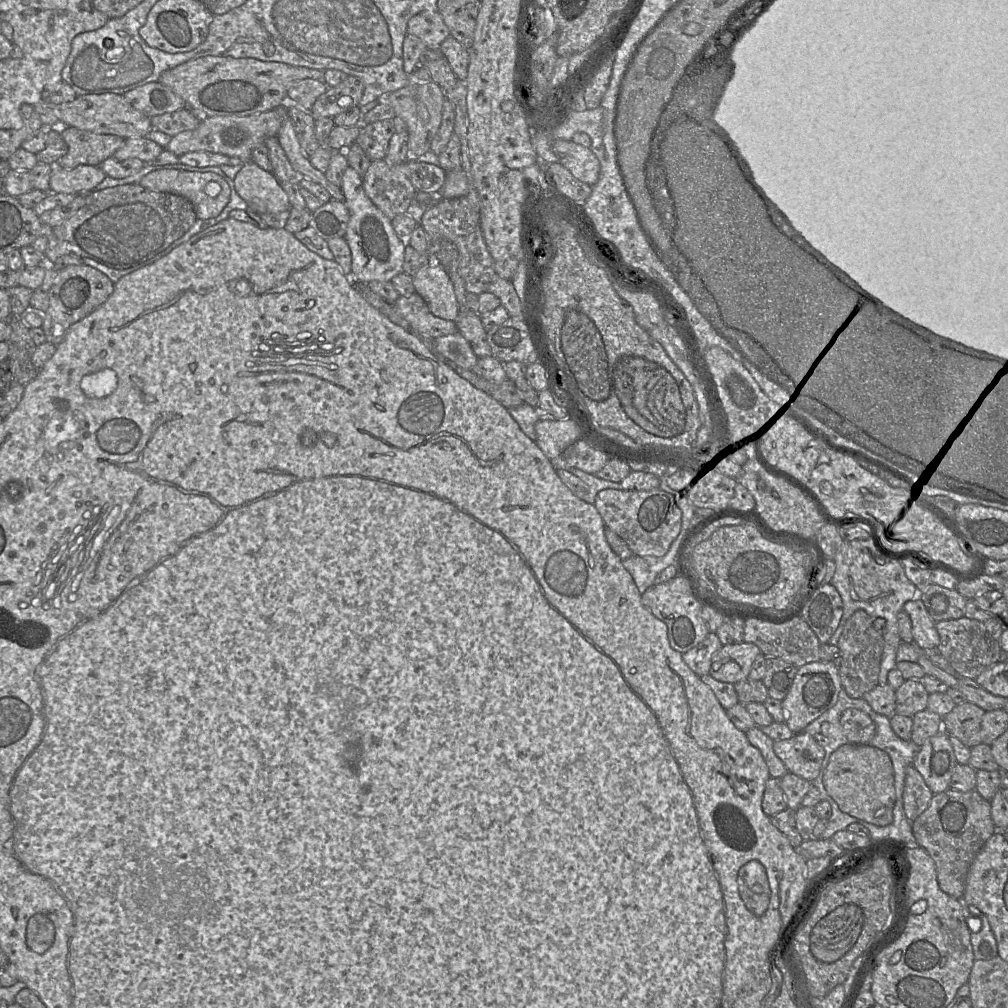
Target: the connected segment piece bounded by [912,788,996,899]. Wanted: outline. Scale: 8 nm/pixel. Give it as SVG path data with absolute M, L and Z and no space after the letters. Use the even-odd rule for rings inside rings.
M948 788L932 796L927 809L912 821L912 832L920 847L935 863L940 889L955 899L961 899L970 865L986 841L996 832L996 826L991 817L990 801L985 800L976 790L960 792Z

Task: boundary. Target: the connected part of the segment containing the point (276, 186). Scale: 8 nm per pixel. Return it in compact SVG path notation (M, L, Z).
M253 162L244 163L233 180L237 194L246 202L248 209L256 214L279 213L291 209L287 194L272 172L267 172Z

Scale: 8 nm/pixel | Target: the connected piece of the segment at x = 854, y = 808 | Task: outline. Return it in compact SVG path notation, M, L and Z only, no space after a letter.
M844 744L830 755L822 781L843 813L879 827L892 823L896 800L894 771L885 751L868 744Z

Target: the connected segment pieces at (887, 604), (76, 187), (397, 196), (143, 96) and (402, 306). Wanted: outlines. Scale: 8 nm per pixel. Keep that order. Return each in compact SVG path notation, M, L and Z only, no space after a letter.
M865 540L843 541L834 560L836 571L831 584L842 597L843 615L828 644L837 645L848 619L857 610L866 611L872 618L876 618L873 623L874 628L877 631L882 630L884 648L880 665L879 685L888 684L888 673L896 668L896 653L902 642L898 633L898 613L903 610L906 602L914 598L921 599L921 593L907 578L903 560L888 553L879 545Z
M79 165L74 169L53 167L50 177L50 192L87 194L95 190L106 174L99 166Z
M384 159L371 162L363 176L363 187L368 198L390 220L406 214L417 193L407 177L406 164L391 165Z
M159 81L142 85L122 96L148 118L188 108L181 97Z
M416 292L410 296L400 296L394 306L421 340L434 340L458 332L454 321L434 316Z

